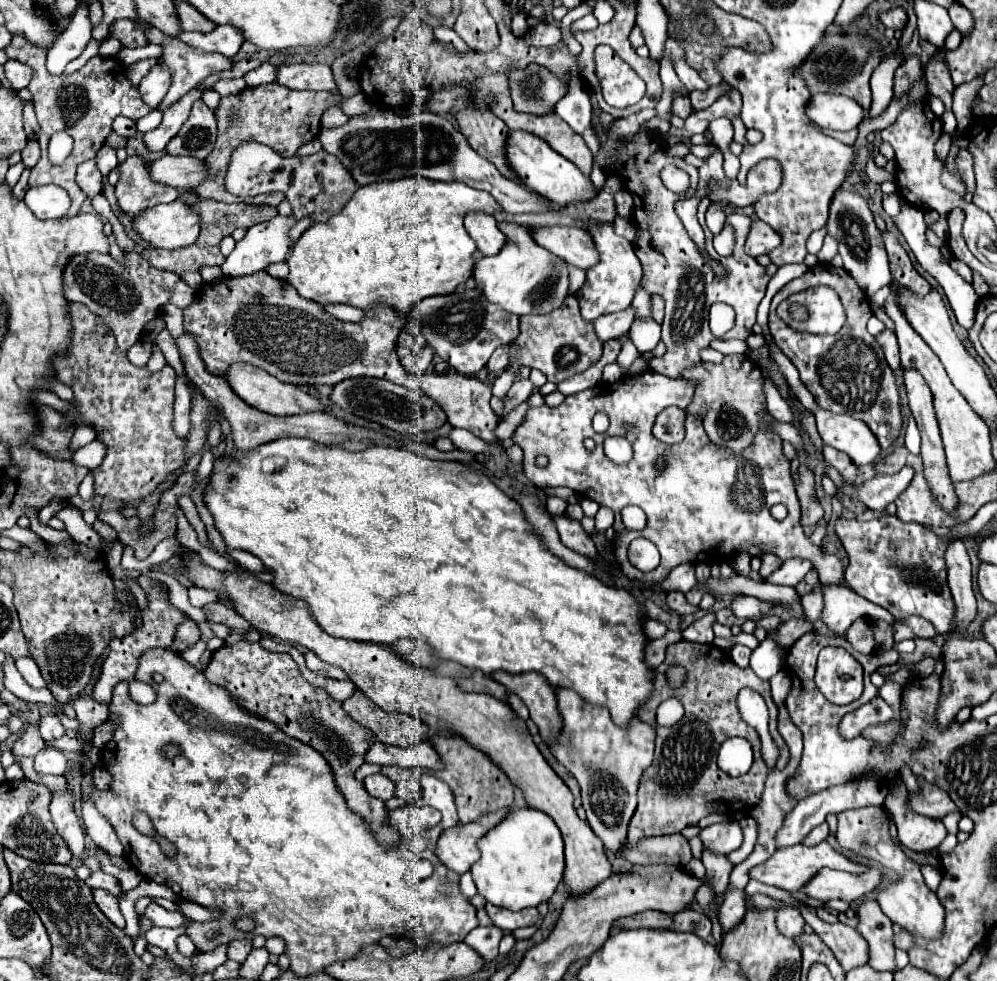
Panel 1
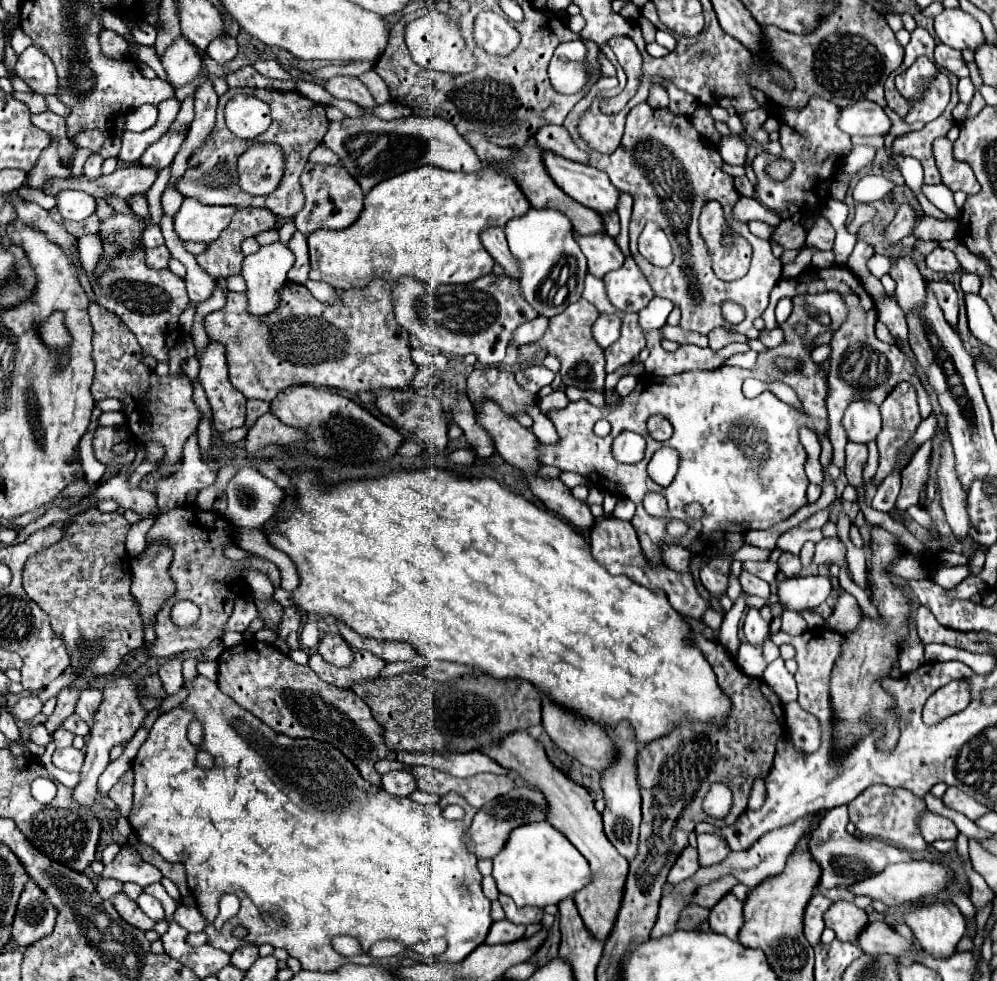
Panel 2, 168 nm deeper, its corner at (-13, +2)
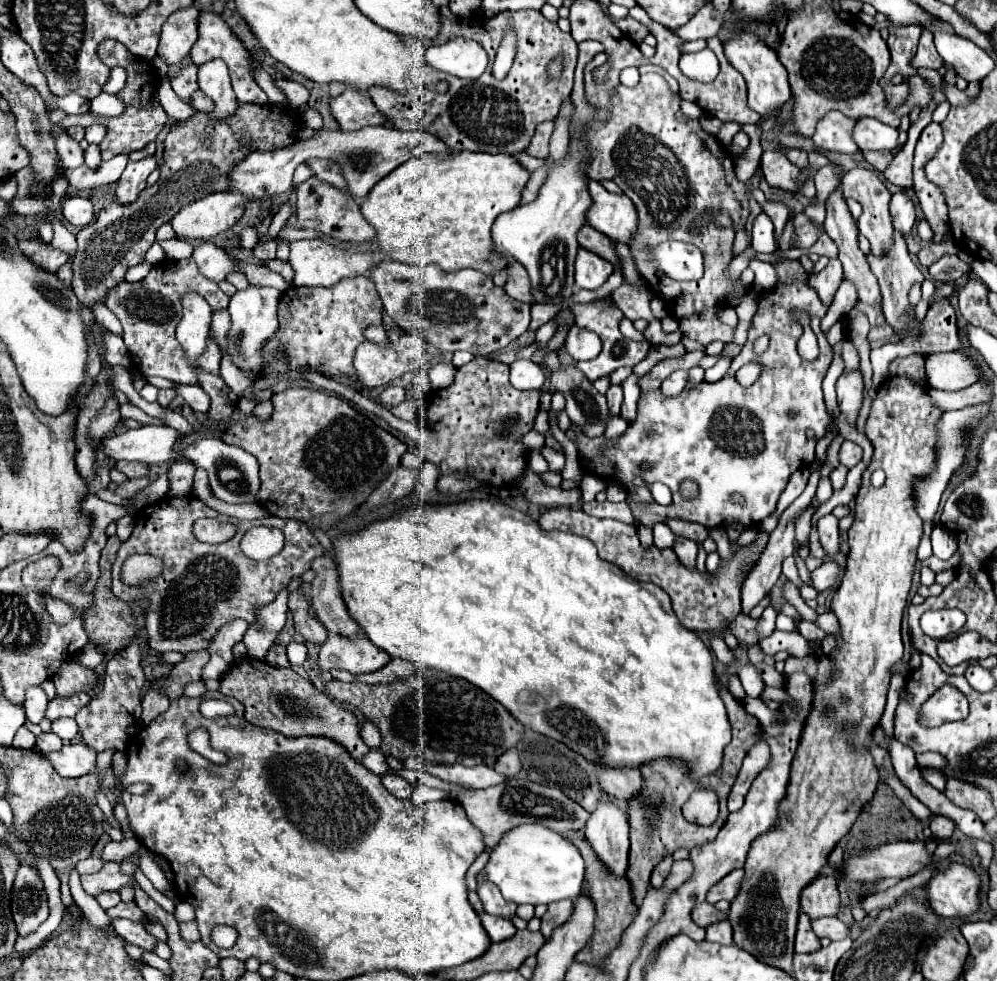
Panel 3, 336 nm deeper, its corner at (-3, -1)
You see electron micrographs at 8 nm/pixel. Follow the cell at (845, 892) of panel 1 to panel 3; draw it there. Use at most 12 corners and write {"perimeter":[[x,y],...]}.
{"perimeter":[[967,865],[935,873],[927,885],[941,917],[979,909],[979,875]]}

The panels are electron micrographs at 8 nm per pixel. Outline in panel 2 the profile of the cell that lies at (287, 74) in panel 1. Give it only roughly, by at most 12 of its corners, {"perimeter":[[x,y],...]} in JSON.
{"perimeter":[[333,76],[323,88],[335,98],[373,108],[373,96],[355,76]]}

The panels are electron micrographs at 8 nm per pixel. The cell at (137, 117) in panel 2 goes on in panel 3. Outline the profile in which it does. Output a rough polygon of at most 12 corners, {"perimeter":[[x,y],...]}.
{"perimeter":[[87,127],[87,143],[101,143],[105,137],[105,127]]}

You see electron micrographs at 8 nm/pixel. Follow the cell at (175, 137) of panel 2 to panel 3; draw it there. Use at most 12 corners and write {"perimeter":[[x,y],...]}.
{"perimeter":[[155,157],[129,163],[117,183],[117,203],[137,201]]}

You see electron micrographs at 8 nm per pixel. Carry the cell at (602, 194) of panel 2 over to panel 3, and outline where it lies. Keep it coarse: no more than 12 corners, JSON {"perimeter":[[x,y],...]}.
{"perimeter":[[593,179],[589,225],[631,245],[637,209],[623,193],[609,193]]}

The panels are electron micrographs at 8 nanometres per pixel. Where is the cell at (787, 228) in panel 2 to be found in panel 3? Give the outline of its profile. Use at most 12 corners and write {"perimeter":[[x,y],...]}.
{"perimeter":[[805,213],[793,217],[797,247],[811,247],[825,231]]}

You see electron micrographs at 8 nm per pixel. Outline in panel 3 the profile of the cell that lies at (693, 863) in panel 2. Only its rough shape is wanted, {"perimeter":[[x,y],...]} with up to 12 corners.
{"perimeter":[[673,859],[663,861],[651,873],[651,885],[659,887],[669,875]]}

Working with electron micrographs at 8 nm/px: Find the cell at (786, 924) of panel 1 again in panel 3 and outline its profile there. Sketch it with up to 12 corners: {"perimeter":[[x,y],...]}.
{"perimeter":[[801,913],[795,937],[795,953],[821,949],[819,937]]}

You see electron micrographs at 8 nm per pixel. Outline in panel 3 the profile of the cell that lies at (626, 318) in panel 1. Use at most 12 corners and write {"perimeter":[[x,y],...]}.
{"perimeter":[[573,325],[563,351],[577,361],[595,359],[601,341]]}

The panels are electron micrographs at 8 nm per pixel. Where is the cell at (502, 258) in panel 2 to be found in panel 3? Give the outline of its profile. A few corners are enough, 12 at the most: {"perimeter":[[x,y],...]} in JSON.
{"perimeter":[[507,257],[505,291],[533,303],[531,281],[515,259]]}

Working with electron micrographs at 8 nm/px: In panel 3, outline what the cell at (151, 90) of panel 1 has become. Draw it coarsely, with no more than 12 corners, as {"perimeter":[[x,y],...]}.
{"perimeter":[[195,5],[165,21],[157,53],[169,65],[189,55],[197,41]]}

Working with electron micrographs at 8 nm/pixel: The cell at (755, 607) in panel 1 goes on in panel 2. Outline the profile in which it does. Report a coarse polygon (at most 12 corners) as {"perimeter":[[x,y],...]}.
{"perimeter":[[827,576],[777,584],[785,610],[813,610],[831,592]]}

